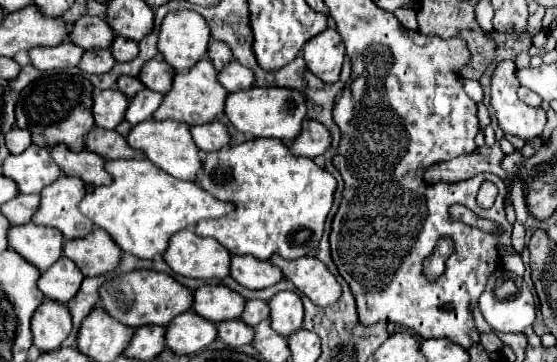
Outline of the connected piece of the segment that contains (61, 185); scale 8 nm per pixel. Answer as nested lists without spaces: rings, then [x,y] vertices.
[[[59,176],[41,192],[41,204],[31,222],[39,226],[57,228],[67,240],[87,236],[93,226],[79,210],[77,204],[85,196],[85,184],[73,176]]]

